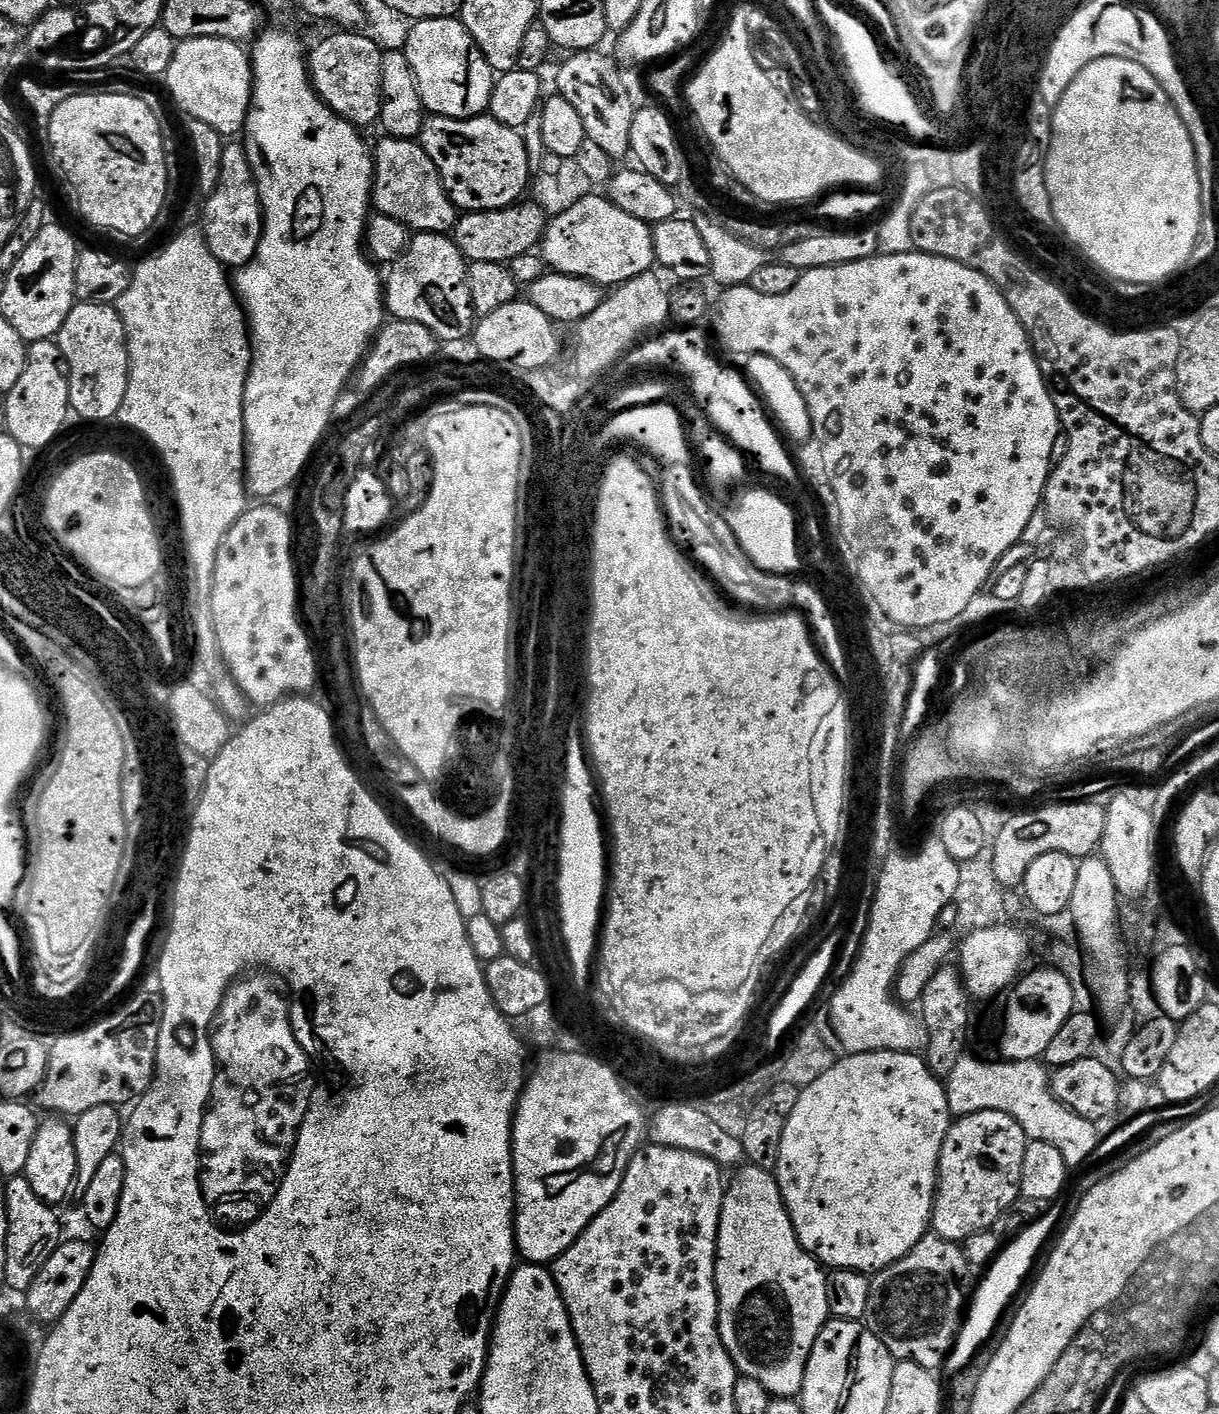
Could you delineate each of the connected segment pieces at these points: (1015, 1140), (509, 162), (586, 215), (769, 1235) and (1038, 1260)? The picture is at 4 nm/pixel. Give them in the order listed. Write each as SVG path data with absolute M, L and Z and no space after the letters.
M979 1112L959 1117L949 1127L942 1146L940 1170L936 1177L936 1201L932 1203L931 1231L943 1240L957 1242L966 1241L979 1232L989 1231L993 1227L992 1223L1016 1199L1021 1199L1020 1179L1028 1143L1028 1136L1012 1116L1001 1112Z
M491 114L475 116L469 120L429 115L420 131L418 143L426 150L426 154L430 154L434 166L438 166L438 174L442 178L444 189L448 191L448 197L457 209L465 213L493 212L499 208L511 208L529 187L527 148L521 133L510 126L502 126L502 122L498 122Z
M607 195L584 196L577 204L570 205L565 212L558 212L547 221L542 241L543 261L551 271L586 278L601 286L619 286L627 280L638 278L644 272L653 271L656 255L652 228L646 222L626 214L626 210L612 203Z
M744 1166L736 1173L733 1180L727 1181L724 1189L724 1201L720 1211L720 1229L716 1239L716 1293L720 1297L720 1337L734 1362L737 1373L746 1378L754 1378L754 1382L760 1382L766 1386L769 1397L772 1398L796 1398L804 1389L804 1375L806 1374L806 1362L810 1358L810 1350L814 1350L814 1342L820 1331L830 1319L828 1311L828 1277L825 1269L815 1256L811 1256L798 1242L794 1226L788 1217L788 1211L784 1205L784 1199L780 1193L780 1187L775 1175L769 1169L755 1166Z
M1060 1202L1053 1203L1049 1212L1044 1212L1017 1240L1003 1245L1000 1255L987 1265L984 1281L976 1288L976 1297L971 1297L970 1307L963 1317L960 1330L956 1338L956 1347L948 1353L944 1362L943 1371L950 1374L947 1385L951 1387L959 1375L971 1369L979 1373L988 1363L991 1353L995 1352L996 1345L1004 1339L1005 1331L1010 1323L1009 1318L1016 1315L1028 1291L1036 1285L1036 1279L1046 1266L1050 1254L1055 1250L1060 1240L1062 1226L1067 1224L1069 1213L1064 1212Z

